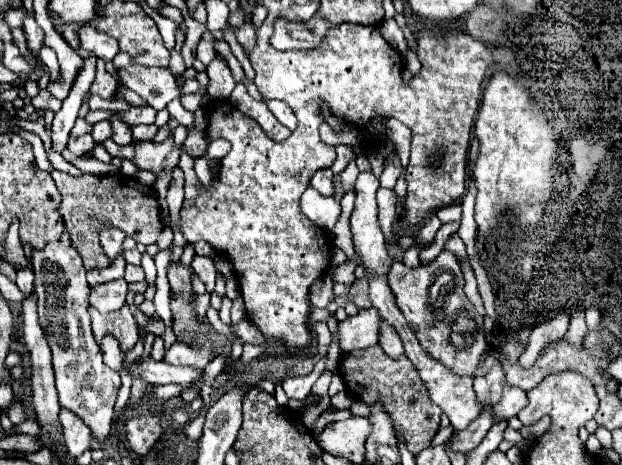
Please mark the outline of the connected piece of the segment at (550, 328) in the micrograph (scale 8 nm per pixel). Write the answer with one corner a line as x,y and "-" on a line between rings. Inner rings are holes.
565,312
557,314
551,320
541,322
529,336
529,344
527,350
519,356
519,364
521,368
531,368
535,364
535,360
539,358
539,352
545,350
549,344
557,342
559,338
565,336
565,332
569,330
569,316

